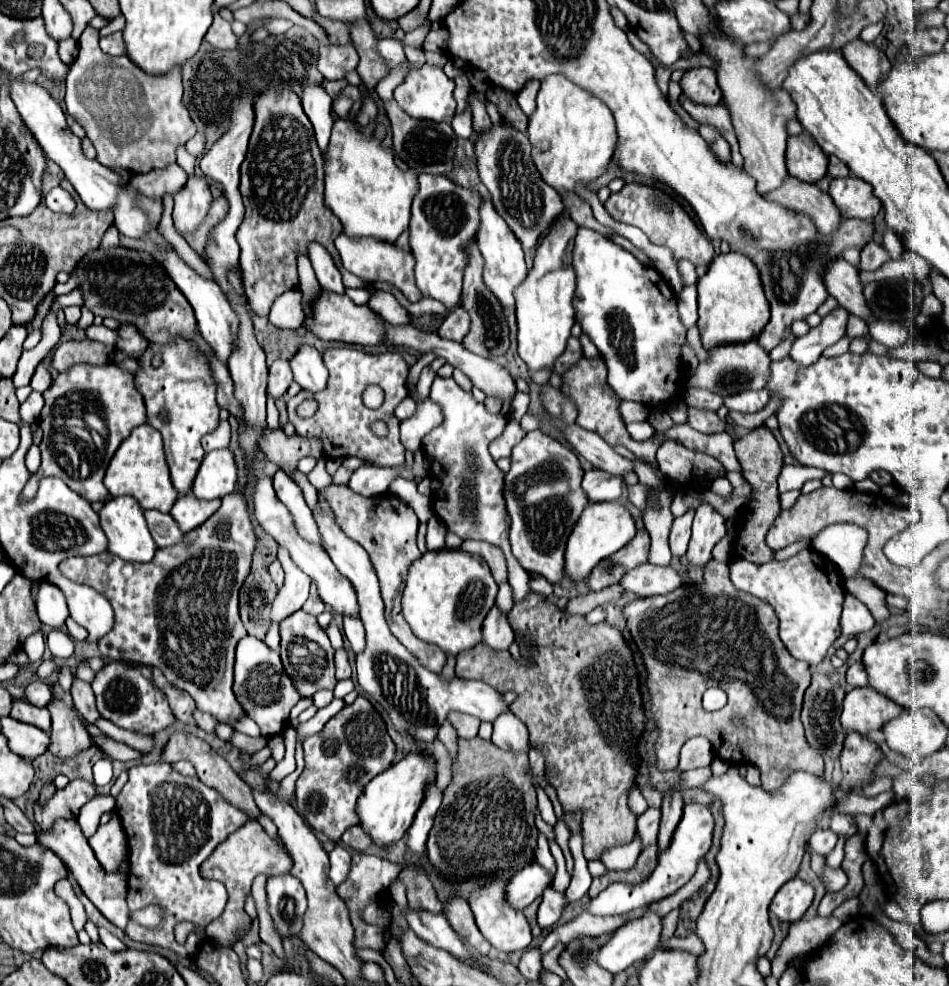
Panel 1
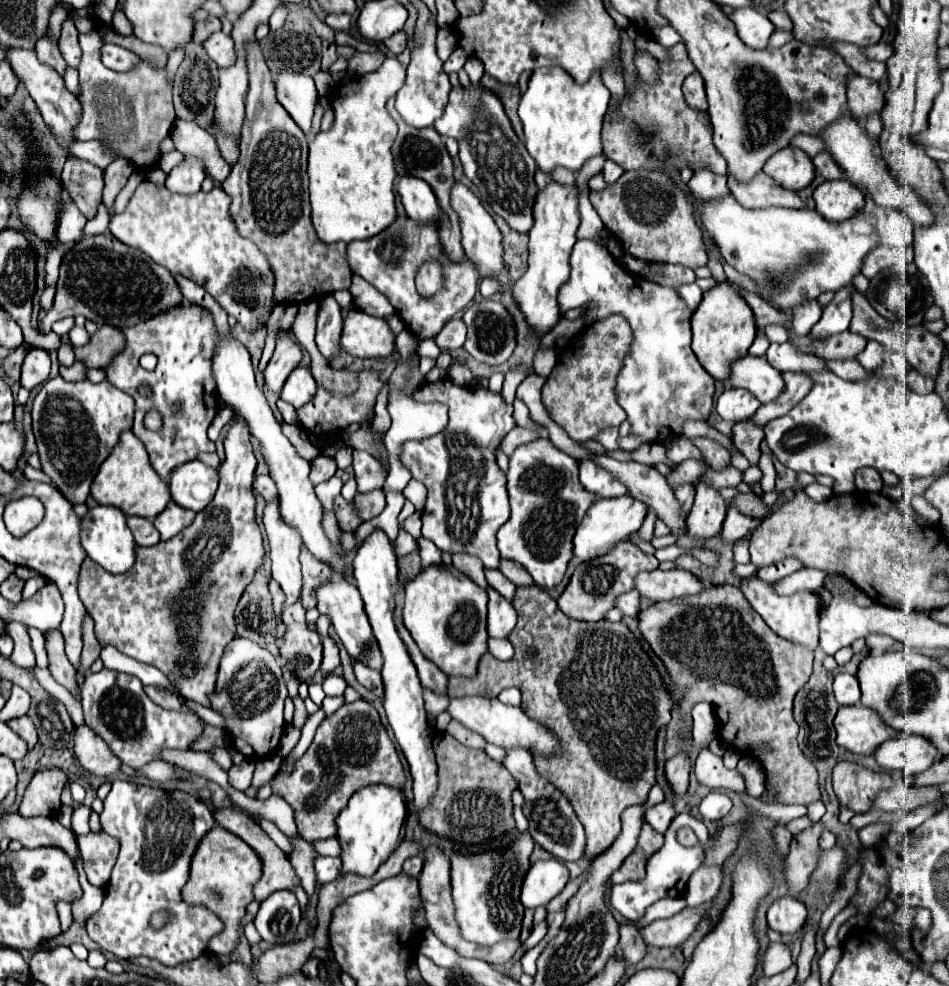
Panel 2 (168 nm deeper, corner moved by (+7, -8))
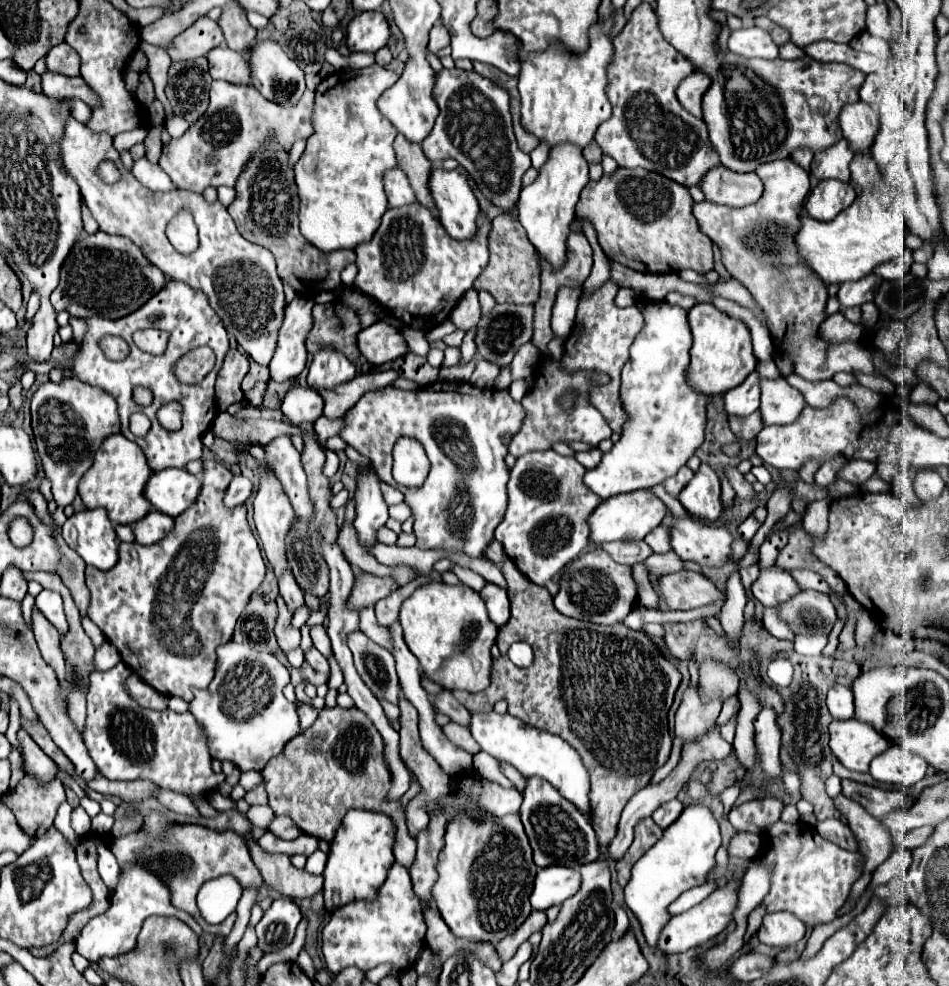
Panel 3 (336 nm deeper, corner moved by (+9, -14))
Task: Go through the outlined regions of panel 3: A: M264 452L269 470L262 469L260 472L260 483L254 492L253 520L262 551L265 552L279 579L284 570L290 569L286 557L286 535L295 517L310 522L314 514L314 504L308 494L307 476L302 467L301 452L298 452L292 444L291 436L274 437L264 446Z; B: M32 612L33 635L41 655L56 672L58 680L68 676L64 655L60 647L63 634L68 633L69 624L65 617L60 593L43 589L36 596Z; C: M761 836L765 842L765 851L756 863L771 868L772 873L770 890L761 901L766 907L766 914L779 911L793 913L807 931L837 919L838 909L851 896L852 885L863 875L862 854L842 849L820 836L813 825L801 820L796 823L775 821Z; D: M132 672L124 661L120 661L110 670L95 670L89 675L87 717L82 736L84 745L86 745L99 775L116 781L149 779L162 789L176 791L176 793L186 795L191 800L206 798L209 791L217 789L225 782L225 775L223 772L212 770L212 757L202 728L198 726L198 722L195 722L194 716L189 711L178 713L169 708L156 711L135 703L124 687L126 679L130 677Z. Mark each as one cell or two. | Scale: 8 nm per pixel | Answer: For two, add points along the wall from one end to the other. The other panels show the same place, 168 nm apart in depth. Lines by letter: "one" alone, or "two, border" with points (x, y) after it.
A: two, border (270, 469), (289, 498), (289, 503), (296, 516)
B: two, border (34, 609), (36, 608), (61, 635)
C: one
D: one

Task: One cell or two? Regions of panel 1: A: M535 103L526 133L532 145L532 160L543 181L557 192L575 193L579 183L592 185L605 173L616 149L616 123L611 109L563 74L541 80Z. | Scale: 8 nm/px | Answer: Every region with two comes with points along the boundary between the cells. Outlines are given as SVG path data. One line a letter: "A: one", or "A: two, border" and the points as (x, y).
A: one

